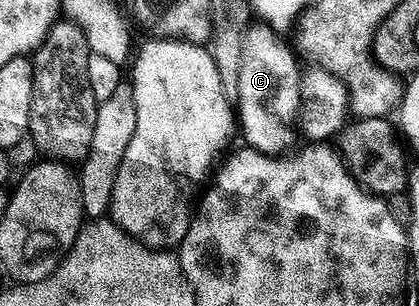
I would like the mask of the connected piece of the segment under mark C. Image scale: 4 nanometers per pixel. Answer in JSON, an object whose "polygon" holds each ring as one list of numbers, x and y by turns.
{"polygon":[[256,22,248,26,240,48,238,88,234,97,238,126,245,143,268,155,283,155,292,148,300,108,302,68,298,66,293,47,279,38,279,33,267,23]]}

